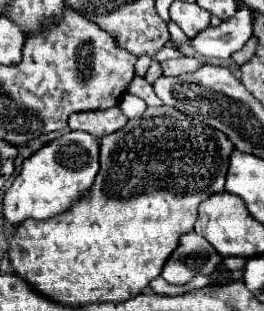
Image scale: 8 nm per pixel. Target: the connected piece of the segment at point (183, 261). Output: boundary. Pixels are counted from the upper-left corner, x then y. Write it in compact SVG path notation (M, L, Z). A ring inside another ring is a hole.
M187 232L179 238L179 244L175 252L169 256L169 260L163 266L163 278L169 284L187 284L195 274L205 274L213 272L213 268L221 262L223 258L203 236L197 232Z

